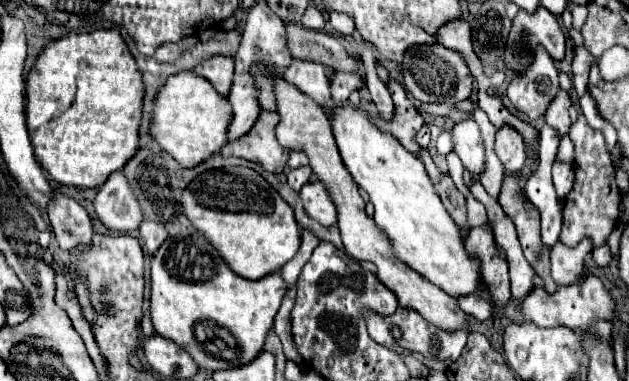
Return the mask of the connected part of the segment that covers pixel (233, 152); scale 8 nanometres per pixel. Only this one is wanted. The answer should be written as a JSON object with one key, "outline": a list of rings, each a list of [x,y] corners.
{"outline":[[[261,110],[257,124],[245,136],[241,136],[241,140],[233,140],[223,146],[223,156],[239,156],[251,160],[273,174],[283,172],[289,158],[289,150],[285,150],[275,138],[273,130],[277,122],[277,114]]]}

